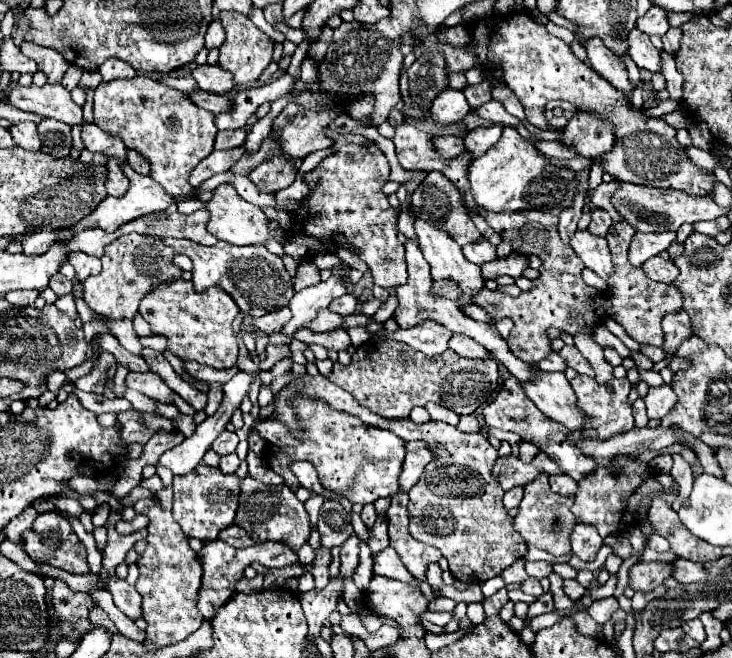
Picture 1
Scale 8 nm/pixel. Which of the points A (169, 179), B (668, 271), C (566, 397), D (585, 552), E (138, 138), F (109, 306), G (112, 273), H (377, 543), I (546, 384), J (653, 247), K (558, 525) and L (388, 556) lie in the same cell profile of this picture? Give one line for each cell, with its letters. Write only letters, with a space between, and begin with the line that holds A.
A E
B
C I
D
F G
H
J
K
L

